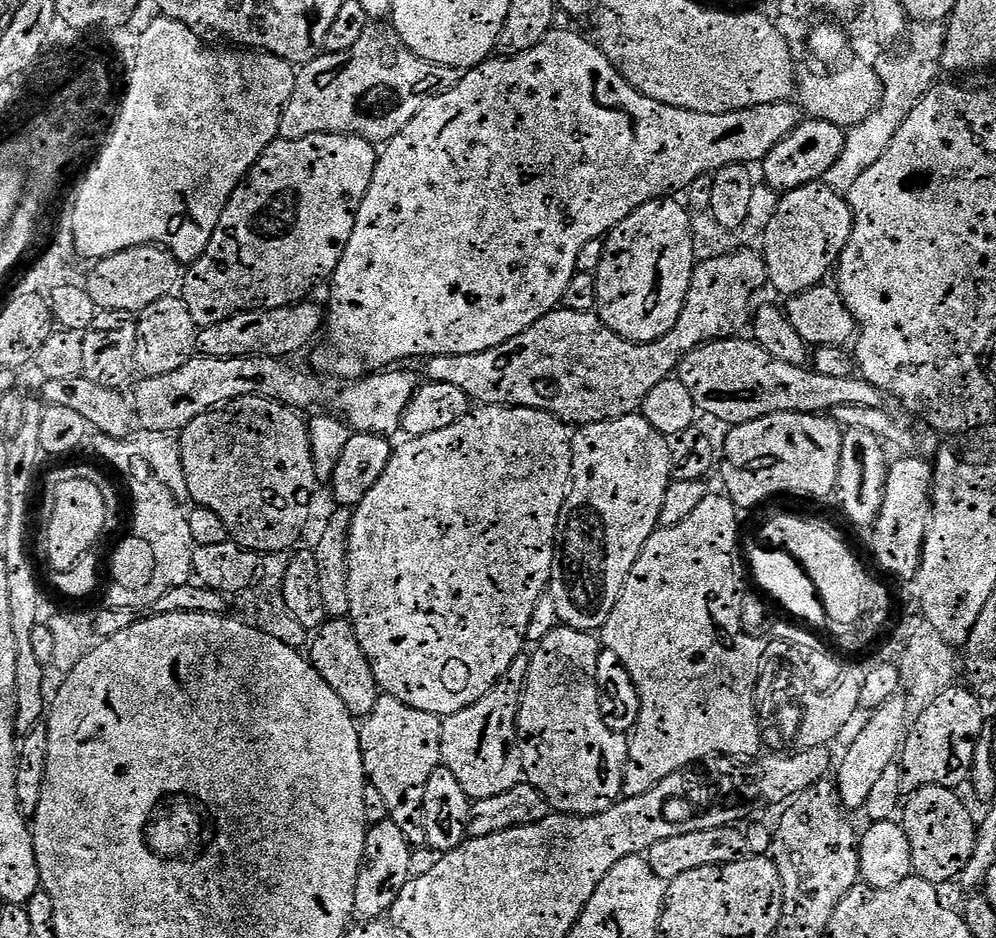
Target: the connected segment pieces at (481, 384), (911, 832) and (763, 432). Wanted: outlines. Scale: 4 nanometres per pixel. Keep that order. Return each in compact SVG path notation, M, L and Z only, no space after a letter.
M744 248L741 252L728 252L725 256L712 256L709 260L701 259L699 263L697 263L696 268L692 272L692 277L690 278L690 290L686 294L686 302L682 306L682 314L678 318L678 322L675 326L671 328L662 338L658 338L654 342L650 342L649 344L635 344L632 340L623 340L621 336L618 334L614 334L614 330L610 330L605 326L599 318L599 315L595 311L589 310L589 312L575 312L572 308L564 308L565 306L557 307L555 310L550 311L544 315L542 319L538 322L534 322L534 326L530 326L523 332L522 334L518 334L514 338L510 338L510 342L502 342L502 346L494 346L490 350L486 350L485 352L479 352L478 354L466 354L465 356L433 356L431 359L427 361L428 364L428 376L427 379L429 381L437 380L438 382L450 382L450 386L458 386L458 390L462 390L467 394L469 401L479 402L481 405L486 404L503 404L505 406L511 406L514 408L537 408L538 410L542 410L543 412L550 412L553 416L557 416L560 420L563 420L565 424L569 426L583 426L585 424L597 424L598 422L606 422L607 420L613 420L614 418L622 418L623 416L630 416L636 413L639 413L644 406L644 399L646 398L646 394L650 394L650 390L654 390L654 386L658 386L658 382L662 382L663 380L669 379L679 369L681 362L684 361L684 356L686 354L690 354L694 351L698 346L702 346L703 344L708 344L712 340L727 340L729 338L736 338L741 335L740 332L749 327L750 317L754 312L754 303L752 304L752 295L755 294L756 291L759 290L760 287L765 287L766 281L768 278L768 271L766 270L766 266L764 265L764 257L761 255L759 251L751 252L750 249Z
M926 786L920 788L917 792L911 793L902 804L902 816L904 812L902 827L906 838L910 842L912 871L915 875L921 876L926 882L937 886L944 886L947 880L955 881L974 852L978 820L977 817L972 817L971 810L964 805L964 800L959 796L960 794L959 791L951 788Z
M775 412L745 424L737 424L731 429L722 455L718 460L718 470L724 479L723 491L737 509L752 508L771 496L789 492L792 496L813 496L820 500L832 496L836 491L838 478L838 458L842 456L844 432L828 414L815 412Z

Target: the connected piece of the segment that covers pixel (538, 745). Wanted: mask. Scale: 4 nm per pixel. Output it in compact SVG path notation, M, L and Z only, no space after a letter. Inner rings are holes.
M558 626L535 645L516 719L522 776L548 799L549 809L569 816L610 810L624 791L629 737L608 727L600 713L596 668L602 644L593 633Z

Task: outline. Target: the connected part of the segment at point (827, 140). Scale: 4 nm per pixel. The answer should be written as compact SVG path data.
M801 119L799 126L786 138L782 138L782 142L778 142L778 146L774 146L774 150L770 150L770 154L763 160L763 183L783 194L798 186L823 181L826 170L830 170L830 166L834 166L842 154L844 134L845 129L828 121Z

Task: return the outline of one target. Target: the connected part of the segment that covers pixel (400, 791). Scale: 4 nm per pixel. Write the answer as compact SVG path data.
M384 694L376 701L375 710L359 725L360 749L367 783L388 807L387 819L394 821L409 842L421 835L421 821L417 817L415 820L412 815L415 812L417 815L423 809L426 782L430 782L430 774L434 774L434 770L442 764L441 723L441 717L414 710L398 698Z

